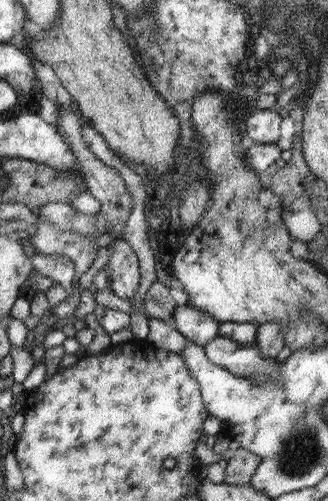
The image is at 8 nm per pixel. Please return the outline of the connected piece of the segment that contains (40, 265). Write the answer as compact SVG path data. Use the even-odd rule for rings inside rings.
M44 254L31 257L33 269L45 277L59 282L67 291L70 298L73 294L72 281L75 277L75 265L68 257L45 256Z

